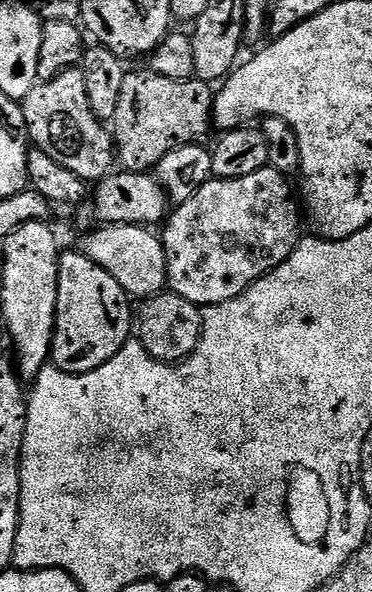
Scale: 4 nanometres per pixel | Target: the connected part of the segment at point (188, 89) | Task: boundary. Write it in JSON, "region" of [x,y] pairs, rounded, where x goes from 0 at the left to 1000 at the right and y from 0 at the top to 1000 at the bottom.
{"region":[[[401,118],[341,120],[333,140],[323,145],[323,167],[312,172],[312,193],[301,204],[315,275],[344,291],[401,292],[406,287],[422,285],[441,260],[476,250],[492,250],[497,243],[551,238],[551,230],[570,223],[578,160],[578,150],[551,135],[441,132]]]}

